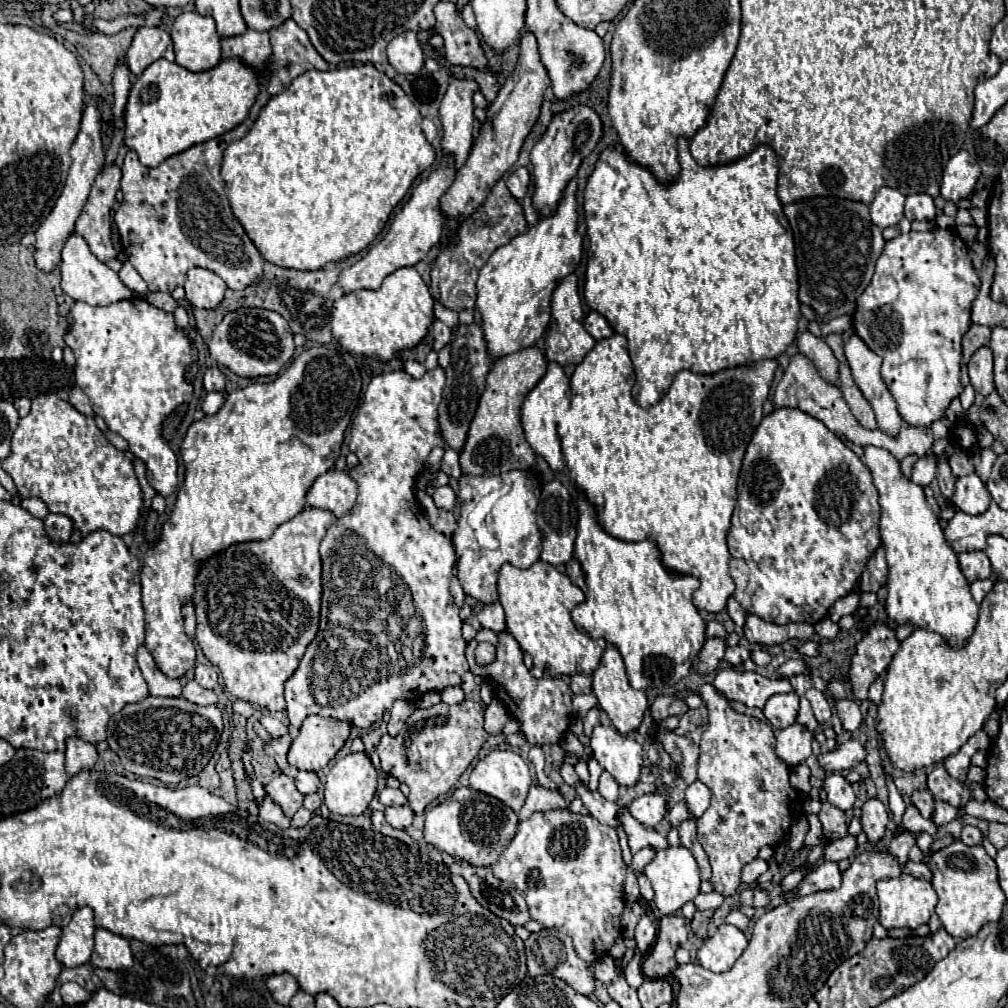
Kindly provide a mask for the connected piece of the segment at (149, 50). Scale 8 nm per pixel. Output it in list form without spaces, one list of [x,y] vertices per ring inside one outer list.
[[[140,27],[132,39],[132,45],[126,53],[130,71],[140,77],[142,71],[156,59],[174,61],[172,39],[162,27]]]

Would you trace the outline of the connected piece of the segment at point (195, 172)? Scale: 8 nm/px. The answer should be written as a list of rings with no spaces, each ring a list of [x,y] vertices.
[[[242,123],[220,137],[192,145],[190,149],[164,159],[158,167],[144,167],[134,151],[126,153],[126,159],[122,163],[124,201],[120,203],[114,221],[122,237],[124,253],[128,253],[130,263],[148,283],[150,291],[156,289],[174,291],[174,287],[184,285],[184,277],[190,267],[204,267],[214,271],[224,279],[224,283],[230,289],[244,289],[246,285],[256,283],[262,277],[262,263],[264,263],[262,255],[246,235],[244,227],[232,215],[232,209],[224,193],[224,181],[220,177],[220,163],[224,149],[228,147],[230,141],[242,139],[246,133],[248,125]]]

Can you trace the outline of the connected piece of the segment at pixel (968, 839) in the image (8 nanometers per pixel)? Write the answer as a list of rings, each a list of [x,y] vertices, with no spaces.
[[[966,825],[962,829],[962,835],[960,835],[960,841],[966,843],[966,845],[980,845],[984,839],[984,835],[980,833],[980,829],[976,829],[974,825]]]

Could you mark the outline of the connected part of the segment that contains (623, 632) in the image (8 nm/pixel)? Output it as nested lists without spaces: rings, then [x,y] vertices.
[[[580,497],[576,503],[580,519],[574,553],[586,573],[588,587],[586,601],[572,611],[576,627],[620,651],[634,689],[666,691],[674,687],[690,673],[706,641],[706,623],[692,603],[692,593],[700,581],[666,571],[652,541],[628,543],[608,535],[596,521],[596,509]]]

